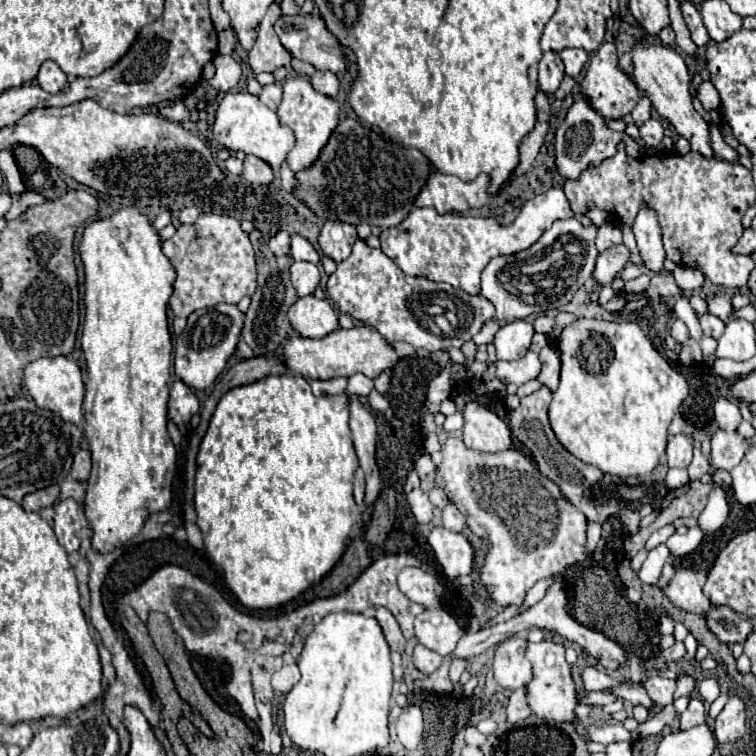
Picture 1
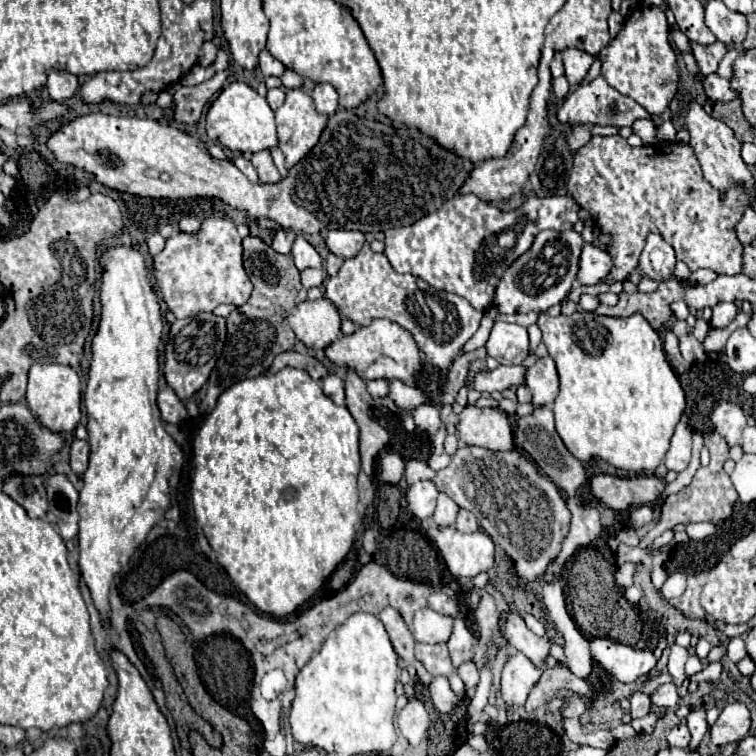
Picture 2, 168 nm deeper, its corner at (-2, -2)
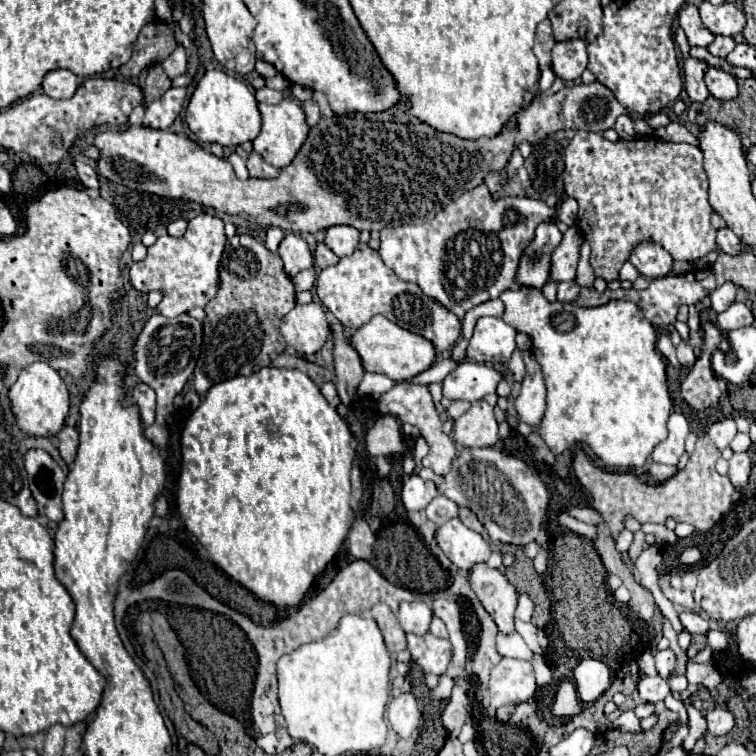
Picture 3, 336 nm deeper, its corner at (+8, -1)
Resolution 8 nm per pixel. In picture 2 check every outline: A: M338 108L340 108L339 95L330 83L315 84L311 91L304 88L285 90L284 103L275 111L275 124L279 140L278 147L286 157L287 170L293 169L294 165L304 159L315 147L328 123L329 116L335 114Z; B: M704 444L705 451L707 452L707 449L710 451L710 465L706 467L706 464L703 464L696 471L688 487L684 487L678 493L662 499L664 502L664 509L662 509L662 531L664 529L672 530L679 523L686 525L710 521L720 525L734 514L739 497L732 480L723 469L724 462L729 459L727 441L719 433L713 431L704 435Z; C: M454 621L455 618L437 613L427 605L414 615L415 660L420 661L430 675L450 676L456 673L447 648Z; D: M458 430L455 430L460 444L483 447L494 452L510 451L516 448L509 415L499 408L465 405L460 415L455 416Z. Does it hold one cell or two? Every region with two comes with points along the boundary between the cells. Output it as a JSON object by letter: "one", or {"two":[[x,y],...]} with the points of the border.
{"A":{"two":[[310,91],[309,93],[315,108],[328,116]]},"B":"one","C":{"two":[[416,642],[431,643],[446,644]]},"D":"one"}

